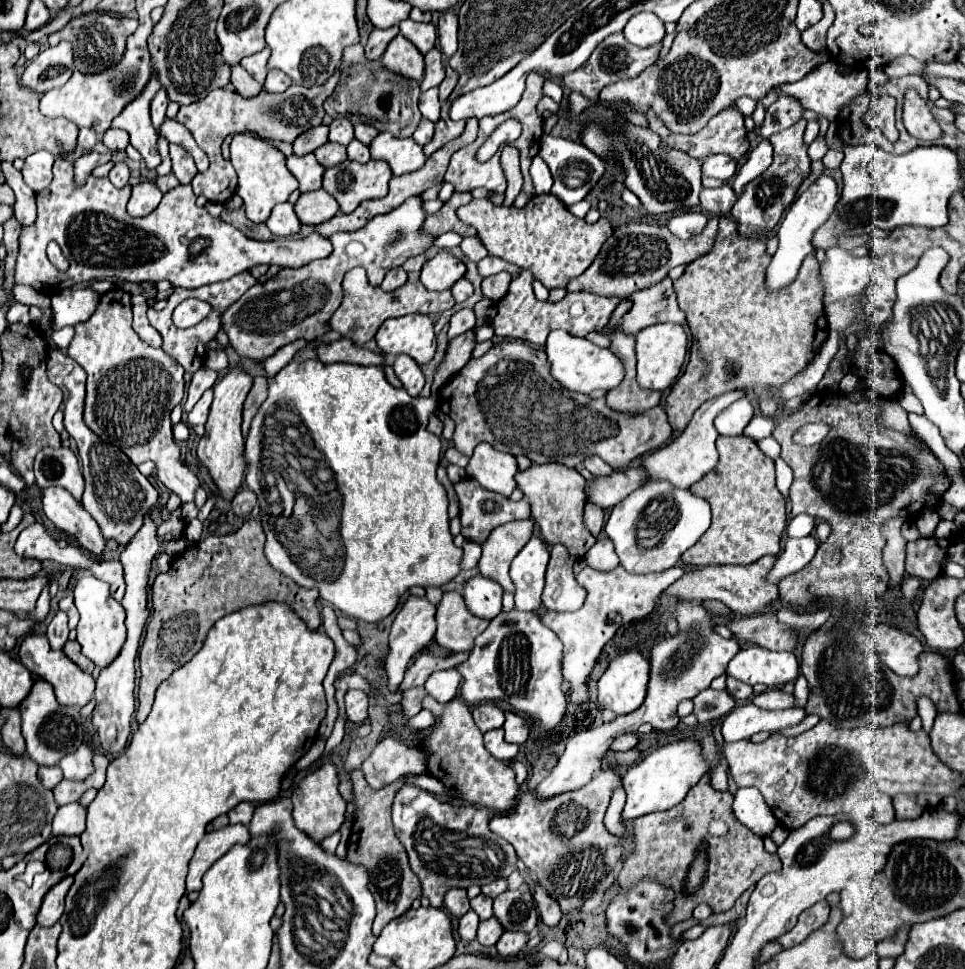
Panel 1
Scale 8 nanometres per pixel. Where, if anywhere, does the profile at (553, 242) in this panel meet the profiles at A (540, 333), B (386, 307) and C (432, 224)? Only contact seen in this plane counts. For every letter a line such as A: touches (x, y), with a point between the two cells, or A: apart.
A: touches (530, 271)
B: apart
C: touches (463, 221)

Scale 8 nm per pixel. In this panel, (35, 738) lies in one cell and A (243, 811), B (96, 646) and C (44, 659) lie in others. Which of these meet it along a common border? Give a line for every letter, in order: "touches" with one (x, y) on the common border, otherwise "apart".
A: apart
B: apart
C: touches (55, 694)

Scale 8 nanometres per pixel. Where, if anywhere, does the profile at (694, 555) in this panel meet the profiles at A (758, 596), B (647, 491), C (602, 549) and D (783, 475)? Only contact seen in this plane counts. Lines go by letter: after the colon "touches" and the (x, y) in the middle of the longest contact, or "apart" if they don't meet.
A: touches (735, 564)
B: touches (709, 525)
C: apart
D: touches (775, 481)

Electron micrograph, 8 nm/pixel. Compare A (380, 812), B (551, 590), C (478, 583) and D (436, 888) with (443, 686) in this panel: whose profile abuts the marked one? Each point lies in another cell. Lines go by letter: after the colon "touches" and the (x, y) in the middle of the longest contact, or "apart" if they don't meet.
A: apart
B: apart
C: apart
D: apart

